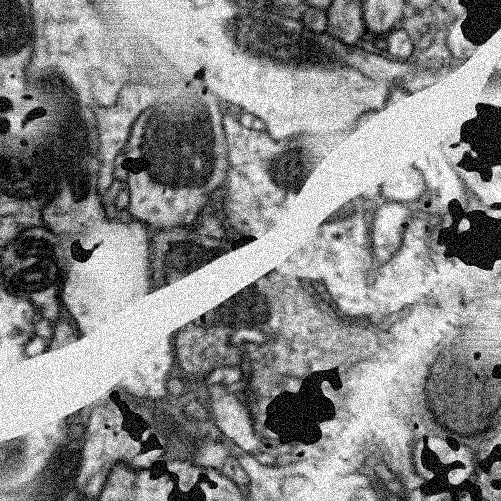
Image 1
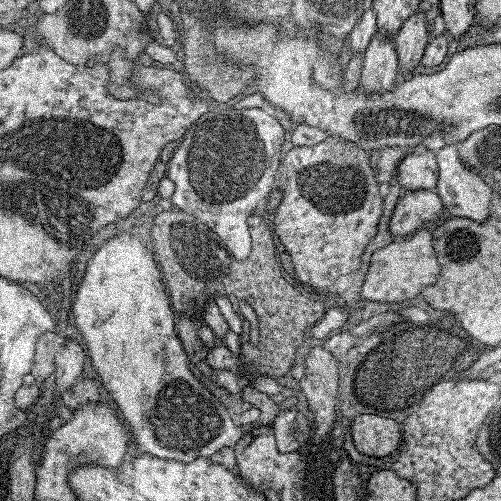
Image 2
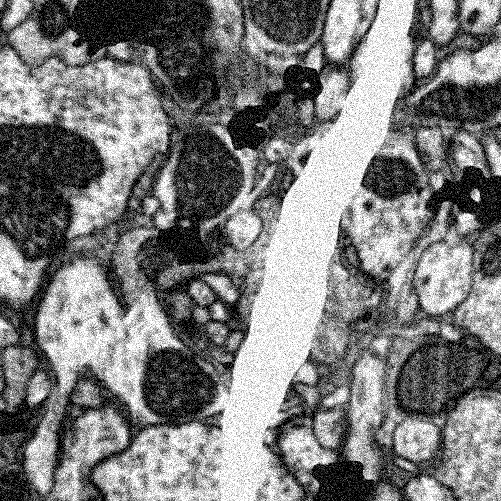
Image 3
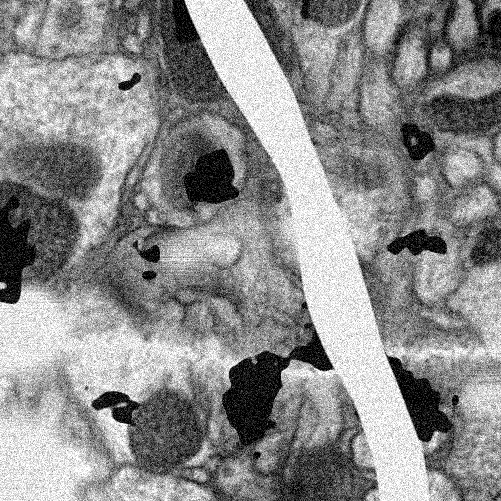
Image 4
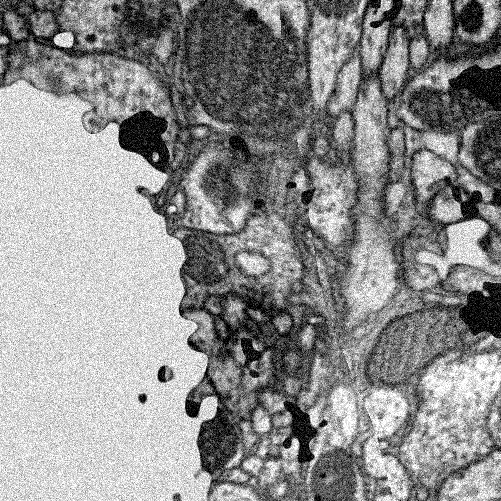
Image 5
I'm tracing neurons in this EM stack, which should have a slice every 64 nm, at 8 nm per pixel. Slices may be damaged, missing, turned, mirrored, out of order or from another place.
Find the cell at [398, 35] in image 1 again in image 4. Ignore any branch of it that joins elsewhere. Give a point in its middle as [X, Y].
[441, 55]

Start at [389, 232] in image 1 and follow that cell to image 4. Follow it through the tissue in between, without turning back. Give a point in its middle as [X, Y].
[476, 206]

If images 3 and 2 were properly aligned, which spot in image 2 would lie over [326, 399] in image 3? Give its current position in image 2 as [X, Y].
[282, 405]

